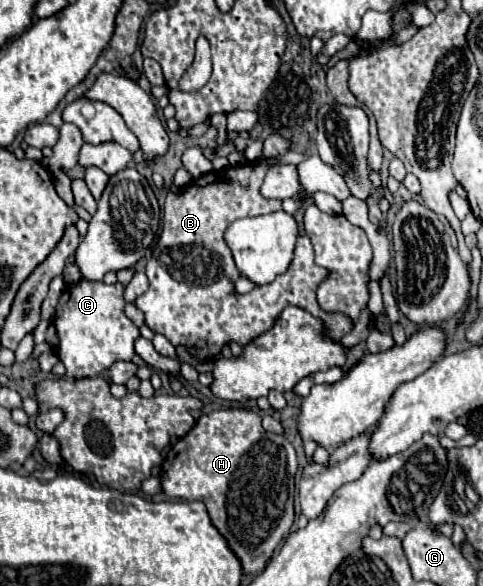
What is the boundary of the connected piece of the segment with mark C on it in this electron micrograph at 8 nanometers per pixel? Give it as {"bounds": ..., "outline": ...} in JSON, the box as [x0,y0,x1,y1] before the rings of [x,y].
{"bounds":[53,280,139,378],"outline":[[[81,280],[61,294],[53,322],[59,336],[57,354],[69,378],[99,376],[113,362],[135,356],[133,342],[139,338],[139,328],[125,316],[123,290],[125,286],[119,282],[107,286],[103,282]]]}

